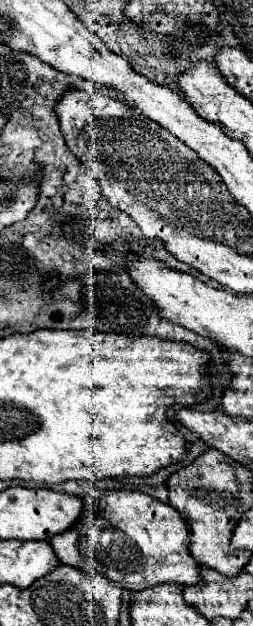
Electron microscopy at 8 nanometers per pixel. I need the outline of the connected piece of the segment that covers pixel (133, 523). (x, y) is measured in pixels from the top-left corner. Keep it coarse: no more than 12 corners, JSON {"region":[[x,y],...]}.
{"region":[[106,490],[50,538],[62,564],[132,592],[196,586],[178,510]]}

